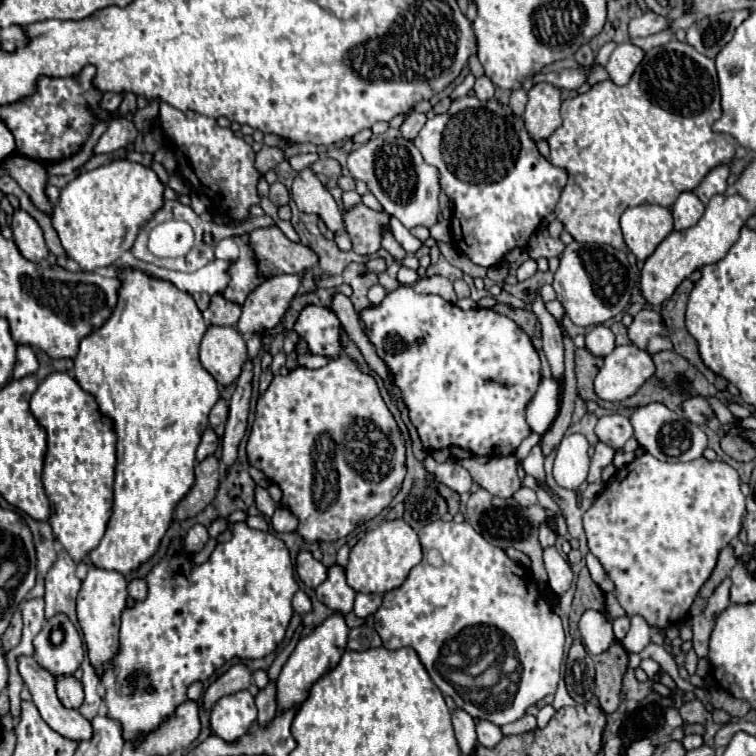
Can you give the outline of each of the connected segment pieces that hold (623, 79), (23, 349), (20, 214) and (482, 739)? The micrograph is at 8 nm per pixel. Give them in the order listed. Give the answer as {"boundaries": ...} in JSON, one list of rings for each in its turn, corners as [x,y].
{"boundaries":[[[[621,43],[621,45],[617,45],[615,51],[611,53],[609,63],[605,65],[605,69],[607,69],[609,77],[613,79],[613,83],[625,85],[631,79],[635,67],[641,63],[643,55],[645,55],[643,49],[639,49],[633,43]]],[[[17,345],[17,363],[13,369],[13,377],[21,379],[25,375],[33,375],[37,371],[37,367],[39,367],[39,363],[37,363],[33,349],[29,345]]],[[[22,209],[16,210],[12,216],[11,229],[13,229],[13,239],[19,247],[19,253],[27,261],[37,263],[41,259],[47,259],[49,249],[45,245],[43,231],[31,215]]],[[[477,721],[477,741],[483,747],[495,747],[503,739],[501,727],[491,721]]]]}

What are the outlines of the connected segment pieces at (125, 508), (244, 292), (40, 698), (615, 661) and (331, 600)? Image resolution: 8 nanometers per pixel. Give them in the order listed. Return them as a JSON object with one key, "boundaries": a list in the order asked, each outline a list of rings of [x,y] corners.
{"boundaries":[[[[119,267],[121,281],[117,305],[111,317],[81,341],[75,357],[77,383],[95,395],[99,409],[113,421],[117,433],[117,467],[115,467],[115,499],[113,515],[101,543],[91,551],[89,561],[103,569],[129,573],[147,561],[161,543],[169,523],[173,521],[175,505],[191,489],[195,475],[195,449],[203,431],[209,427],[209,411],[219,399],[217,381],[199,361],[199,343],[207,331],[205,319],[197,309],[193,297],[173,283],[149,277],[141,269]]],[[[235,237],[233,239],[239,249],[241,249],[241,255],[239,259],[229,267],[229,275],[231,275],[231,281],[227,285],[227,289],[223,291],[223,297],[237,303],[237,305],[243,305],[245,297],[259,285],[263,283],[263,279],[259,277],[259,271],[257,271],[257,263],[253,259],[253,251],[249,247],[249,237]]],[[[21,657],[19,673],[33,695],[33,703],[51,729],[73,741],[91,737],[91,723],[77,709],[67,709],[59,701],[55,693],[55,679],[35,661],[35,657]]],[[[613,643],[611,649],[607,649],[601,655],[593,657],[595,661],[595,695],[599,697],[601,709],[605,713],[613,713],[621,703],[621,683],[623,675],[627,671],[627,651],[621,647],[621,643]]],[[[337,563],[327,567],[327,579],[315,589],[315,595],[331,611],[345,615],[353,609],[355,591],[345,583],[345,571]]]]}

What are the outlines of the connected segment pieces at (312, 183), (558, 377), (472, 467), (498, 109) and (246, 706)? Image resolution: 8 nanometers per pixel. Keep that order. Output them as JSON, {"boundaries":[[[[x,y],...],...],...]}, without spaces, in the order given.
{"boundaries":[[[[309,167],[297,173],[293,187],[291,187],[291,197],[295,199],[299,211],[303,211],[303,213],[315,211],[325,221],[325,225],[331,231],[335,231],[335,241],[343,251],[351,249],[351,241],[345,231],[343,215],[341,215],[335,199],[331,197],[331,193],[323,187],[319,177]]],[[[537,295],[537,299],[531,305],[533,313],[537,315],[539,323],[541,323],[541,341],[543,341],[543,353],[549,361],[551,367],[551,377],[561,385],[563,381],[563,331],[557,319],[553,319],[547,309],[543,299]]],[[[507,455],[507,457],[491,457],[487,463],[479,463],[475,459],[449,459],[451,463],[457,463],[461,467],[465,467],[473,481],[479,483],[483,489],[487,489],[491,495],[495,497],[511,497],[519,487],[521,487],[521,479],[517,475],[517,459],[515,455]]],[[[495,99],[453,101],[447,113],[427,119],[413,143],[423,159],[441,173],[441,189],[453,203],[455,245],[483,267],[495,267],[509,251],[525,249],[543,217],[555,209],[567,183],[567,173],[537,151],[523,119]]],[[[243,689],[221,697],[211,709],[211,731],[225,741],[235,741],[247,733],[251,723],[257,719],[253,695]]]]}

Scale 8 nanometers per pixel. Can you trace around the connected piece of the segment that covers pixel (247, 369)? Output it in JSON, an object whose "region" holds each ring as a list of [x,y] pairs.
{"region":[[[249,359],[243,365],[243,371],[237,379],[235,393],[229,401],[229,419],[225,425],[223,435],[223,461],[231,465],[237,459],[237,447],[247,429],[247,415],[249,415],[249,399],[251,399],[251,379],[253,379],[253,361]]]}

